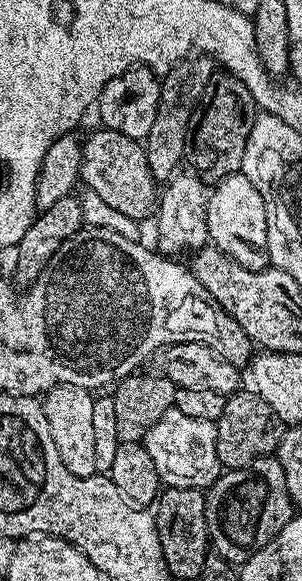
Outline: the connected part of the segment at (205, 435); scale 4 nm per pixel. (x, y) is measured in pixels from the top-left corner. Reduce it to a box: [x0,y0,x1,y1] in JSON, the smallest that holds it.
[143,408,223,490]

